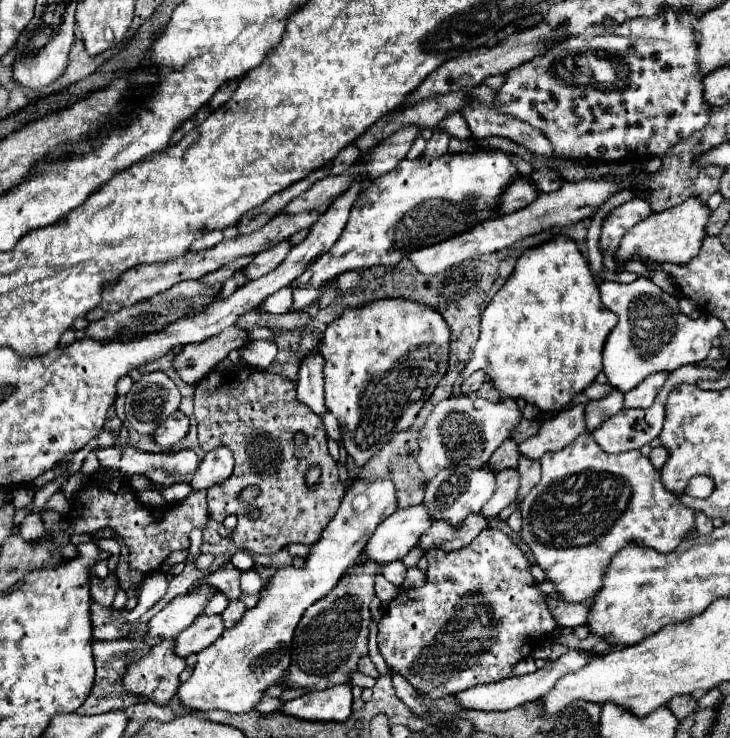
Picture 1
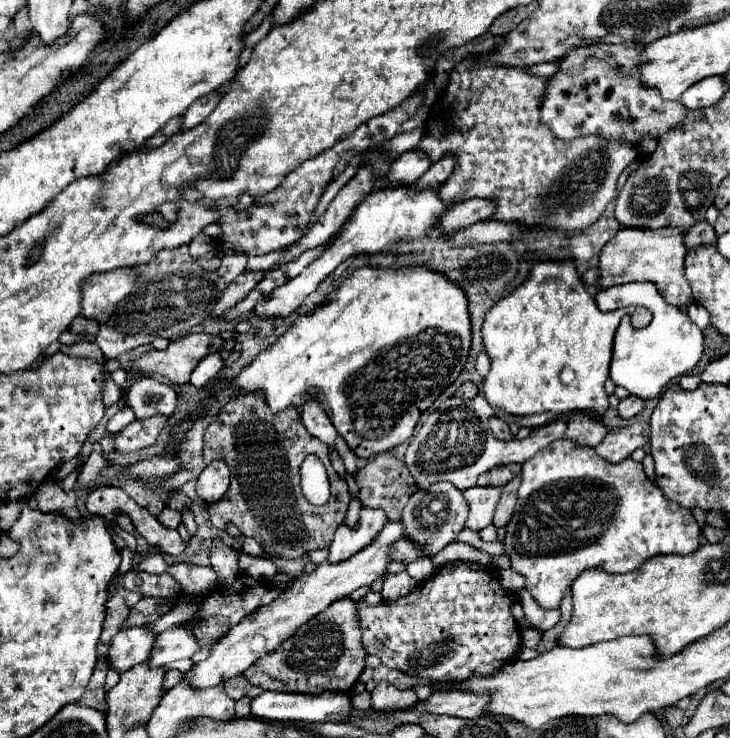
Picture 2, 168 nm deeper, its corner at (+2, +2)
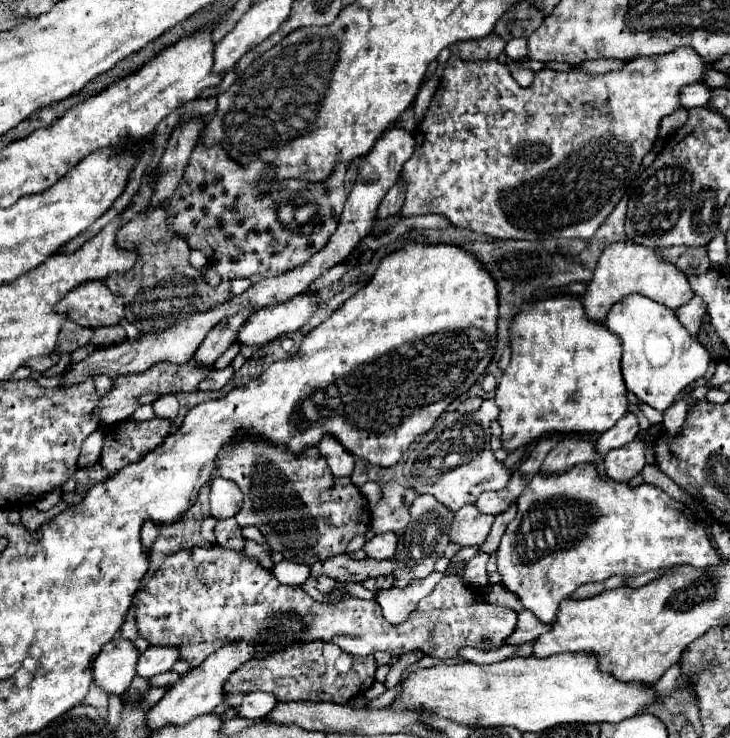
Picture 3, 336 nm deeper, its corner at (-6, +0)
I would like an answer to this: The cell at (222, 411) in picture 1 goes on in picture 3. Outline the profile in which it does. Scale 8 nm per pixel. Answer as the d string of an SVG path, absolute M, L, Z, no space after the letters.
M238 438L238 442L220 450L216 476L236 482L244 494L242 510L234 516L238 524L242 528L250 524L260 528L270 548L286 560L310 566L318 560L344 554L354 536L370 530L368 500L350 478L332 478L318 448L294 456L264 440Z

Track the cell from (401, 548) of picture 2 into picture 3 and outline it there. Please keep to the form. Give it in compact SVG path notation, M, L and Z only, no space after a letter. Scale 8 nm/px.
M346 554L336 556L336 558L328 558L324 562L314 562L310 566L310 574L312 578L320 578L320 576L330 576L336 582L364 582L370 576L386 576L394 570L396 566L396 558L392 558L390 562L378 562L378 560L354 560Z

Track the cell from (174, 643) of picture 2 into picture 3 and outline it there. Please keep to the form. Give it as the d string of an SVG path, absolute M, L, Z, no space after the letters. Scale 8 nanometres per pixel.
M150 646L144 654L140 654L136 664L136 676L140 678L152 678L160 672L166 672L172 668L172 664L178 660L176 648L162 648L162 646Z

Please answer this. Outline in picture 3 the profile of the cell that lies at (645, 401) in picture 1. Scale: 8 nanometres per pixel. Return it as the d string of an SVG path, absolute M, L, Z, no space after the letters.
M628 412L624 418L620 418L620 422L616 422L616 426L612 426L608 432L600 434L600 438L596 440L596 452L604 460L608 450L630 444L636 438L636 434L638 434L638 420L632 412Z

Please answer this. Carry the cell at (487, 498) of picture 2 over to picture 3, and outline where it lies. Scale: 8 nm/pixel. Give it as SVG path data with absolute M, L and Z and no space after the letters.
M474 504L460 508L450 526L450 542L458 546L480 546L494 522L494 516L480 514Z

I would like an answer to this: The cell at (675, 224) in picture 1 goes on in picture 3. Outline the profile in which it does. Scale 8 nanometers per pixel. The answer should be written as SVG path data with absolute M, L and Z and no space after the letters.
M616 242L602 252L598 266L594 270L594 278L590 280L586 294L582 296L588 320L602 324L610 308L628 294L642 294L670 310L678 310L694 296L686 274L682 274L676 266L668 262L660 262L656 250L632 242Z

